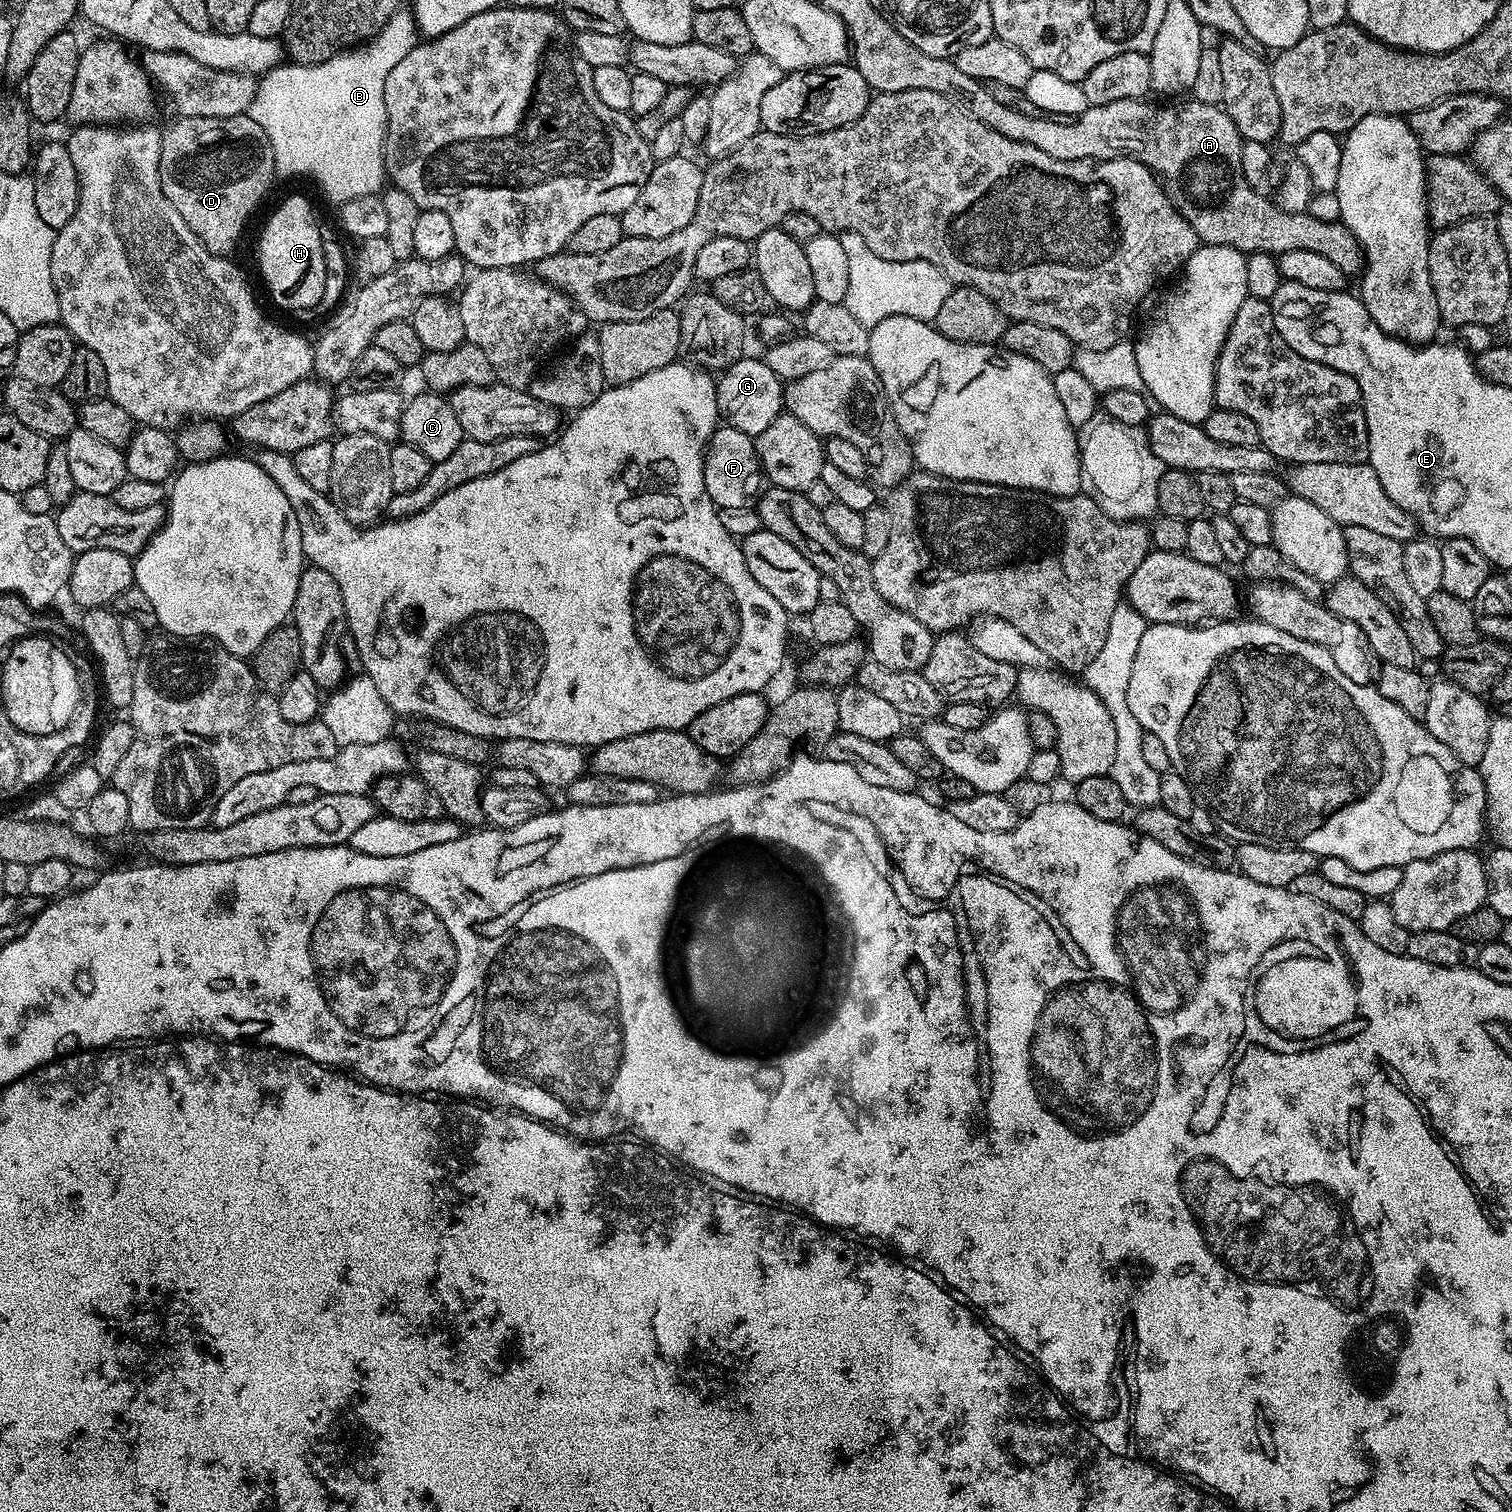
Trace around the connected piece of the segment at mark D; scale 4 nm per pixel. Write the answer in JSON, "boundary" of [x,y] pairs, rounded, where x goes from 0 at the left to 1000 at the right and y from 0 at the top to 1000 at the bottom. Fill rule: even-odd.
{"boundary":[[[163,75],[149,78],[134,78],[120,77],[108,85],[106,91],[106,120],[110,131],[123,144],[123,149],[142,169],[151,169],[156,164],[167,140],[177,127],[180,118],[183,118],[181,99],[176,91],[176,86],[171,83]]]}

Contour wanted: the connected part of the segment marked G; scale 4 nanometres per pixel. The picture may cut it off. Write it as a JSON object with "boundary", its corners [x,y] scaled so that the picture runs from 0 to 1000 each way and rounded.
{"boundary":[[[490,237],[482,241],[476,247],[474,251],[474,265],[476,272],[476,278],[481,282],[491,284],[491,287],[499,290],[519,272],[519,252],[504,237],[495,238]]]}

